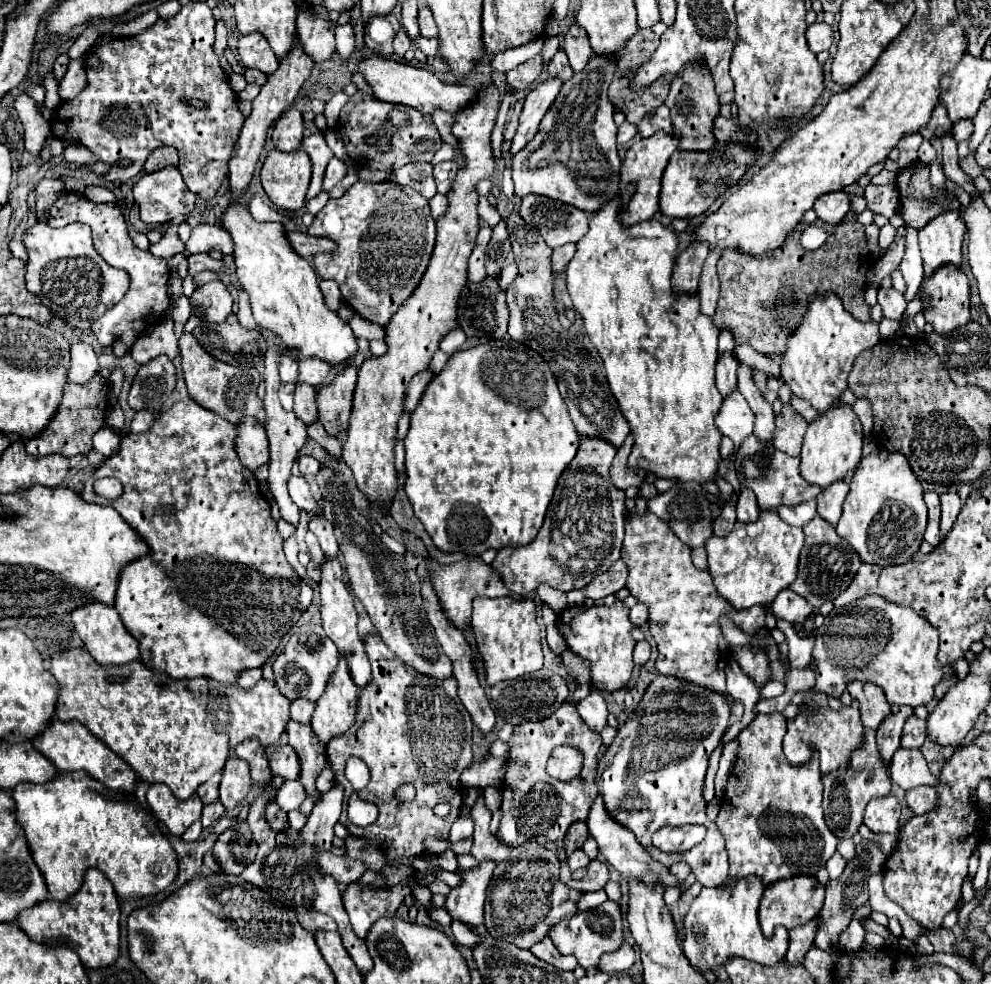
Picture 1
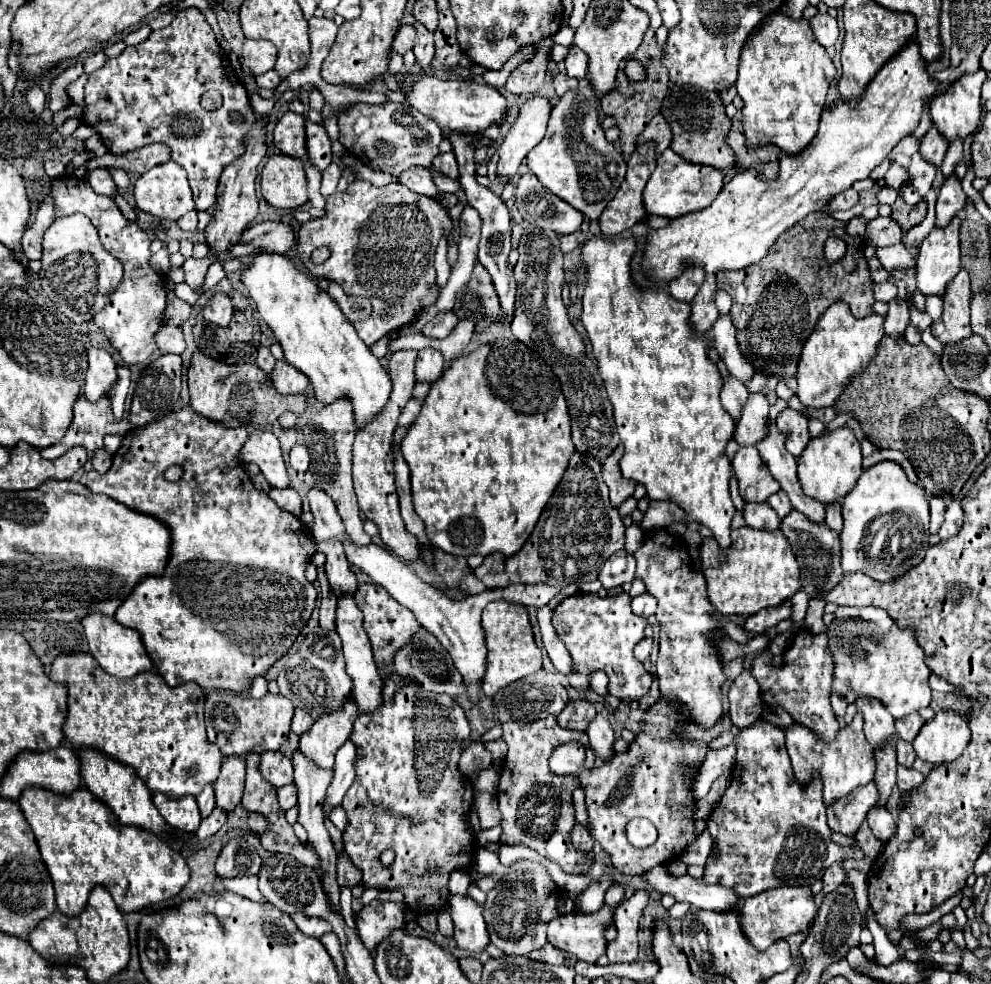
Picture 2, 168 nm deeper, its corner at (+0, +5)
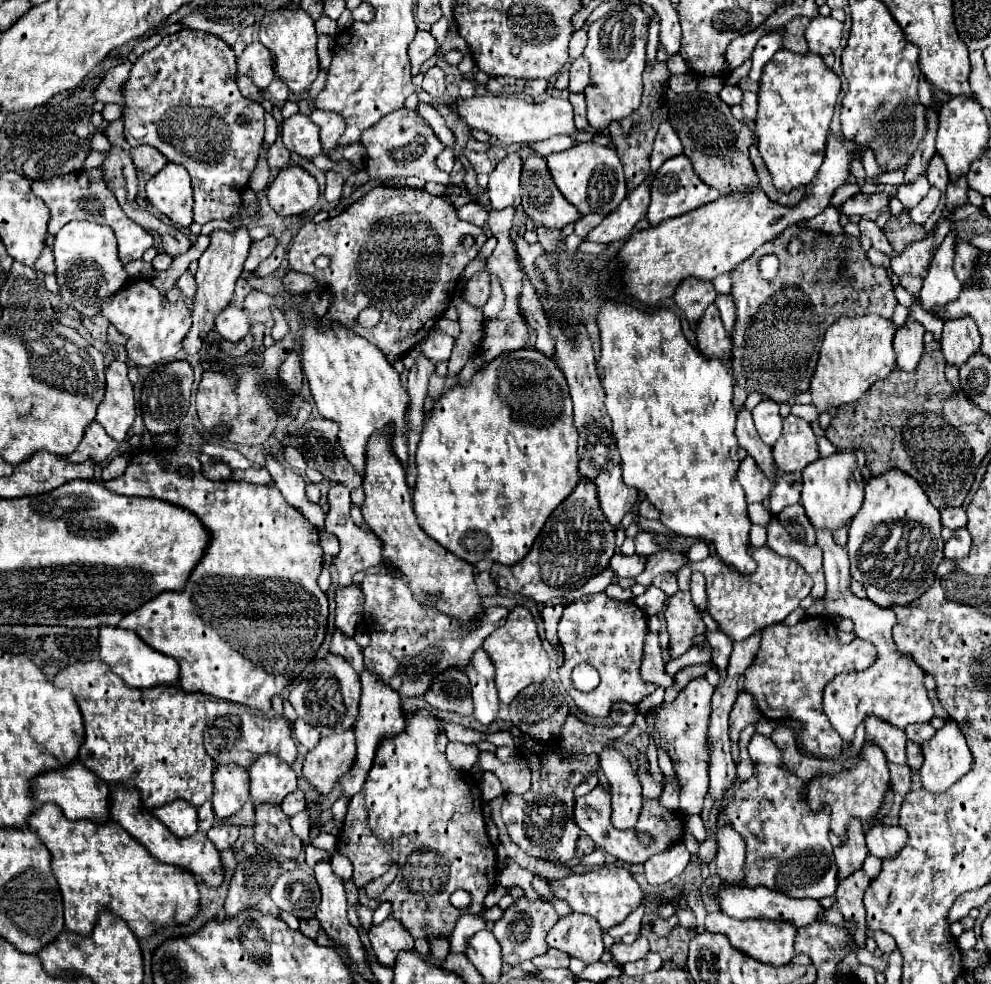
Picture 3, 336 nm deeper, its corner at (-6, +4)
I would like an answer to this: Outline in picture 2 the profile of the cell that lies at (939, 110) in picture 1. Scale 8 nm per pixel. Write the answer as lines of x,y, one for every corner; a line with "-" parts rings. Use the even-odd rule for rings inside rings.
932,126
930,132
920,140
920,154
922,158
926,158
926,162
940,166
946,154
948,142
944,142
944,138
938,134
938,130

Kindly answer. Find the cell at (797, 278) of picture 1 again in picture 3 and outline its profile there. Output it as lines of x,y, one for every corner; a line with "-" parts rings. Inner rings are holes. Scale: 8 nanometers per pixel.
790,225
776,239
760,247
752,259
746,259
732,271
732,297
736,303
732,369
734,379
748,393
758,391
776,403
794,403
798,393
808,391
824,331
836,319
870,313
886,319
892,317
898,301
886,269
870,263
854,263
846,271
832,271
832,265
824,265
824,261
832,259
830,251
832,235
812,231
804,225
-
792,237
804,241
804,249
798,255
788,255
786,251
786,243
-
764,255
776,255
780,261
778,275
772,281
764,281
760,275
758,265

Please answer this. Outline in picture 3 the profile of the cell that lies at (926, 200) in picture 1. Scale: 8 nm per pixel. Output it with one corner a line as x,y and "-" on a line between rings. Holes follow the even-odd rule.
904,209
900,215
892,215
884,227
884,233
888,237
888,241
892,243
892,247
896,247
896,251
900,253
904,245
912,243
912,241
920,241
924,239
924,225
918,225
910,219
910,211

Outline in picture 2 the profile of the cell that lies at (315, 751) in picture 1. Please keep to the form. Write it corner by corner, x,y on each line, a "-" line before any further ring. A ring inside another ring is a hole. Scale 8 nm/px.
300,752
294,754
294,784
298,786
298,822
308,832
308,844
314,846
314,850
320,858
322,886
326,890
328,902
330,902
334,912
340,912
340,900
338,900
340,886
336,882
336,852
334,852
332,840
328,836
328,830
324,826
324,796
326,796
326,788
330,784
330,778
332,778
330,770
320,770
318,766
314,766
314,762
304,758

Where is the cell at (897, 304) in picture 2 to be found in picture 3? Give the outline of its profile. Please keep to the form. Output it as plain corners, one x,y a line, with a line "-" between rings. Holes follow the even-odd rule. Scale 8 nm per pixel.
910,315
904,325
898,327
894,335
894,351
896,351
896,363
904,371
912,371
918,365
920,355
924,353
924,327
914,321

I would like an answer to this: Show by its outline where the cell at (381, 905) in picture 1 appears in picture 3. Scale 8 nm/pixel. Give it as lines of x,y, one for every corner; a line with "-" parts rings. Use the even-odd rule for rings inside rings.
388,917
380,925
372,925
368,937
374,955
382,965
394,965
398,951
414,947
412,935
394,917

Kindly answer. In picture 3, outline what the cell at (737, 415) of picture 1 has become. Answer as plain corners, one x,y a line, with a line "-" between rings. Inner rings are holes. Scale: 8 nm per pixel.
762,399
752,409
752,417
754,417
754,425
756,425
760,439
772,447
782,431
782,419
778,413
778,405
772,403
772,399

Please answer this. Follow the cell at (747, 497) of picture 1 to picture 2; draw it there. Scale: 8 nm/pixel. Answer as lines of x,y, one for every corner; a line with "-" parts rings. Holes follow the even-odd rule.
766,502
746,504
744,518
746,518
746,524
754,530
776,530
778,528
778,516

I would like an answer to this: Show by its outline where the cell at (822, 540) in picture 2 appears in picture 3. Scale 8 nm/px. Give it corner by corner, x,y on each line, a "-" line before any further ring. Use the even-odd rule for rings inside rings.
800,503
780,511
778,519
784,525
784,529
788,531
788,535
792,535
792,539
796,539
798,543
804,543
804,545
816,545
814,527
808,521
808,517
804,513
804,507

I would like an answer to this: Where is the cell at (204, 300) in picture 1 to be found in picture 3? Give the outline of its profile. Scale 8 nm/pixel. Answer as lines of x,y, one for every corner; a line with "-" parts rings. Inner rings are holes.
228,305
218,317
216,317
216,331
228,339
228,341
240,341
246,337
250,329
250,321
244,315
244,311
236,305

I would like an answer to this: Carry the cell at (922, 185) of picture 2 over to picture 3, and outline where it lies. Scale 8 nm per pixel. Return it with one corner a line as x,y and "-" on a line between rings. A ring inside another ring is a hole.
930,187
928,195
926,195
916,207
910,209
910,217
912,217
912,221
924,225
926,219
932,215
932,211
938,207
938,201
940,201
940,191
938,191
936,187

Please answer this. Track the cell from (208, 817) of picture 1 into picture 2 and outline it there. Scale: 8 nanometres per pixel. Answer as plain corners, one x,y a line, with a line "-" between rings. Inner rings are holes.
216,808
208,818
202,820
200,828
196,830
196,838
198,838
198,840
208,840
210,836
214,836
214,834
224,826
224,822
226,822
226,814
224,814
224,810

